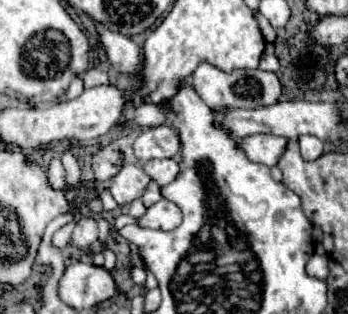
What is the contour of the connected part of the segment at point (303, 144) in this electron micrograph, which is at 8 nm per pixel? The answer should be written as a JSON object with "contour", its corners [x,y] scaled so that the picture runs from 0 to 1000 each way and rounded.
{"contour":[[[868,430],[856,443],[856,455],[862,455],[862,487],[868,487],[868,500],[879,513],[914,506],[925,494],[925,481],[931,481],[931,449],[902,436],[902,430]]]}

